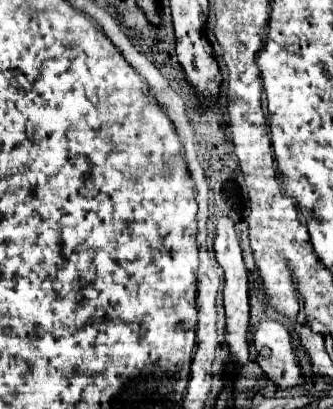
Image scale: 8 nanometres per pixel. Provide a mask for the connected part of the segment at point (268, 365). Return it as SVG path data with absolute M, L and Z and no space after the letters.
M263 319L255 329L253 345L257 349L259 367L279 387L285 389L303 383L303 375L295 359L291 333L283 323Z

